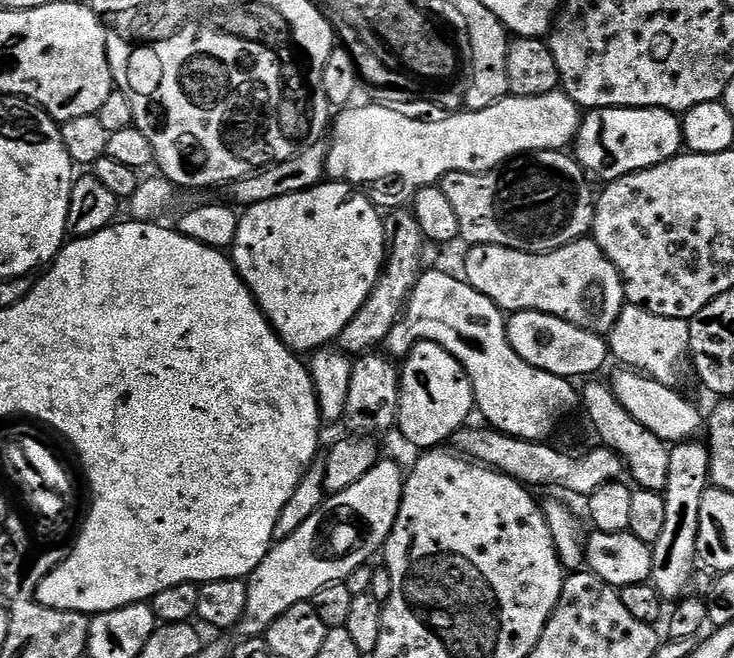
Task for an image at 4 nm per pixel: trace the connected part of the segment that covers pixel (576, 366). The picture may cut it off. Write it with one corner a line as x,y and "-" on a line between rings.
514,312
507,317
506,323
510,346
514,346
514,354
518,354
518,358
522,358
522,362
526,362
538,370
546,370
555,376
563,376
565,380
575,381
576,376
595,377
592,375
607,360
610,360
609,341
601,333
582,330
557,316
551,316
545,312

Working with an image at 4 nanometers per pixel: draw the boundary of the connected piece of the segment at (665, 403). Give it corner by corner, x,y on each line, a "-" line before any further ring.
619,371
613,374
612,380
610,379
612,393
618,398
618,402
622,402
622,406
626,406
627,412
632,417
638,418
638,422
646,426
646,430
650,430
669,446
689,441
692,437
699,437
696,436
699,432
701,435
702,416
700,420
699,410
678,392
679,390
670,385
663,385
662,382
641,372

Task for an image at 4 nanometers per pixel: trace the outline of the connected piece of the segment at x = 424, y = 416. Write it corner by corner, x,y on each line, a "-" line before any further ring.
431,338
421,339
411,345
410,351
403,361
400,374
400,405
396,423
398,432
401,432
414,447
420,448
419,450
436,450
447,445
453,434
469,423
468,415
474,412
475,403
476,395
470,378
458,362
458,358
454,358
454,354
442,350
442,346
438,346

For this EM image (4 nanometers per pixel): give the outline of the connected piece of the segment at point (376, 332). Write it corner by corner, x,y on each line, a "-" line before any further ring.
407,207
389,211
384,220
384,238
384,269
380,272
370,298
366,298
362,310
358,310
346,330
342,330
338,341
339,351
349,358
359,358
371,353
379,349
376,348
379,344
381,347
387,341
390,330
394,330
394,326
400,321
422,271
422,253
426,248
426,241
416,221
415,211

